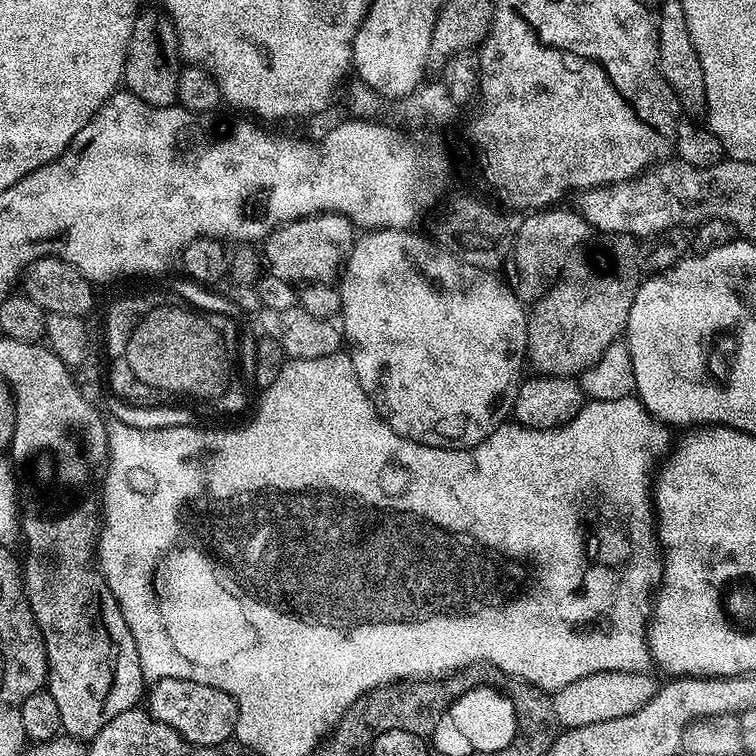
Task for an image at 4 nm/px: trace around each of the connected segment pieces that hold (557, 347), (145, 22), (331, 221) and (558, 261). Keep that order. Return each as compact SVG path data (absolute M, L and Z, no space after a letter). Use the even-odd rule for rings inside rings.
M621 232L605 235L601 240L604 241L581 264L574 265L575 263L573 263L531 305L528 312L528 351L526 356L531 367L533 364L536 367L533 369L539 375L579 377L581 372L585 372L590 366L594 366L594 362L598 362L598 358L602 358L602 354L613 342L625 335L630 318L630 306L634 302L638 287L636 263L640 260L641 241L635 236L627 236Z
M163 10L141 11L132 27L128 57L124 63L123 83L142 102L155 108L171 108L178 101L178 78L182 67L180 40L172 17Z
M317 212L315 216L302 216L274 229L263 241L262 256L271 275L294 286L322 284L331 281L343 269L357 236L357 229L346 217L337 212Z
M564 206L534 210L525 215L528 217L520 220L520 228L517 229L515 236L514 261L516 260L516 272L520 275L518 292L525 301L535 301L545 291L544 280L555 281L569 263L568 255L579 244L586 243L591 236L594 236L592 225L586 223L583 216L573 209L571 212L568 208L560 207Z

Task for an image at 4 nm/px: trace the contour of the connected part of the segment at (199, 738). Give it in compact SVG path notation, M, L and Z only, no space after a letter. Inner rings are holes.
M182 678L157 680L154 688L156 692L149 691L146 696L147 711L151 712L158 722L173 728L182 739L191 744L209 746L224 746L228 739L233 739L236 725L240 722L240 705L230 694Z

